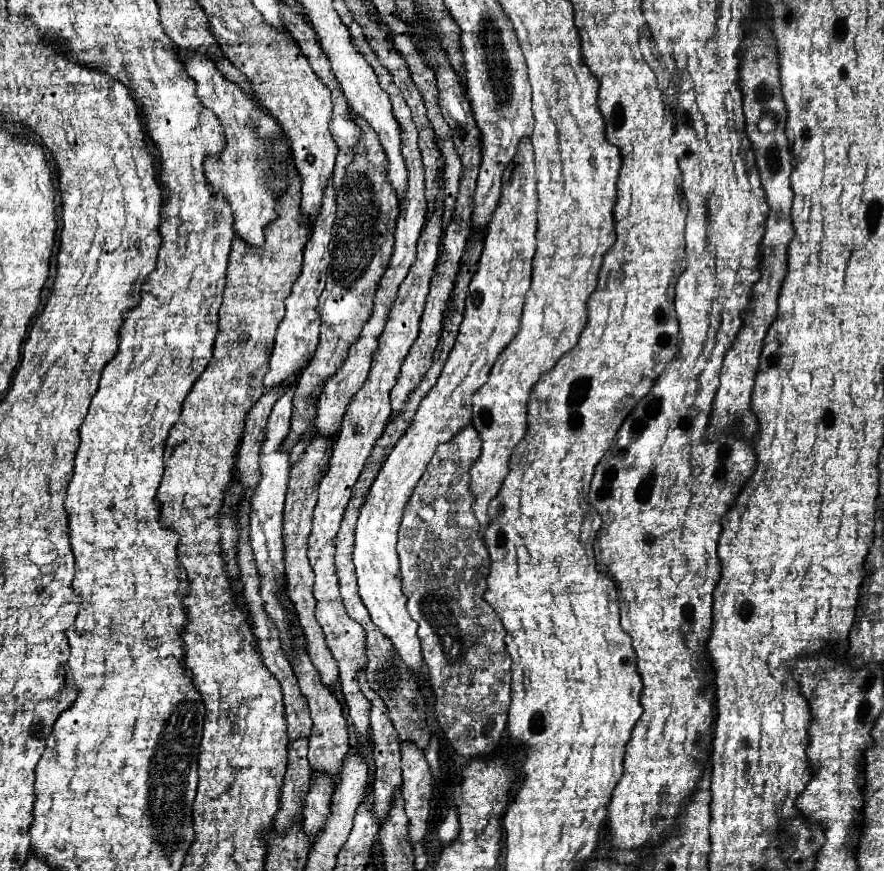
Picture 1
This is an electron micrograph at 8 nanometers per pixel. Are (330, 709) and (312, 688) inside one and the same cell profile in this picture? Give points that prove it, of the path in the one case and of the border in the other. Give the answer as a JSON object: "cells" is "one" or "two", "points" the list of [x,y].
{"cells":"one","points":[[325,697]]}

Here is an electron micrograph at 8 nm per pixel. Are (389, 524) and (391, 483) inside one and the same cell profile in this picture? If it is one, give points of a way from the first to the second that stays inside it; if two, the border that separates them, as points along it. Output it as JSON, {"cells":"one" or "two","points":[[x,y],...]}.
{"cells":"one","points":[[395,503]]}

